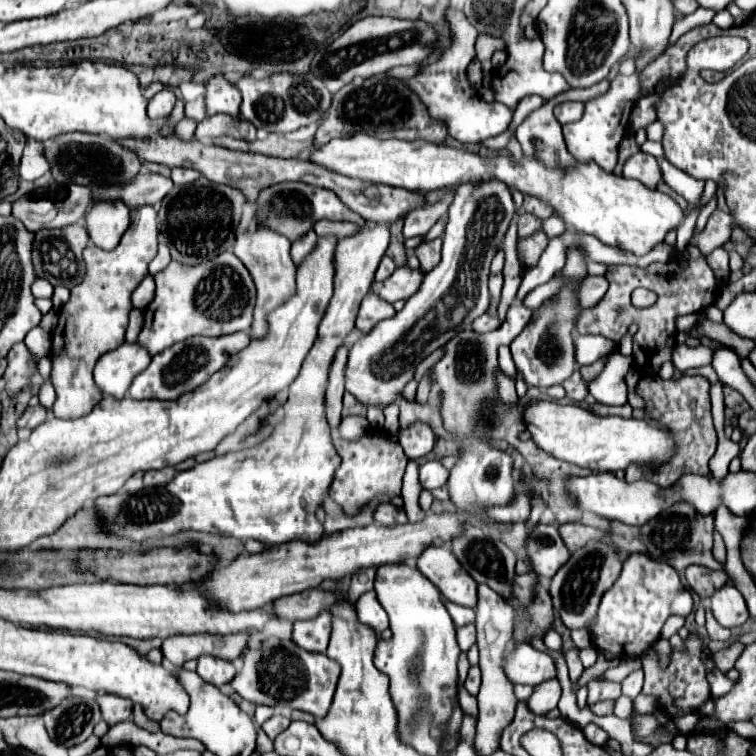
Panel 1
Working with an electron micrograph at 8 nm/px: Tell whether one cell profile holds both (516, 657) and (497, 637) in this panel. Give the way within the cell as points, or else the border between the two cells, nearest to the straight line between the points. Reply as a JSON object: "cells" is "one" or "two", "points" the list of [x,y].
{"cells":"two","points":[[514,641],[510,649],[508,649],[506,655],[504,655],[503,660],[504,673],[507,675],[507,678],[514,685]]}

